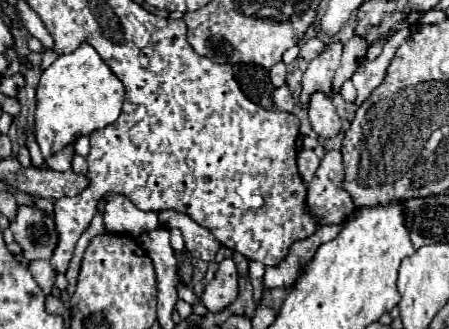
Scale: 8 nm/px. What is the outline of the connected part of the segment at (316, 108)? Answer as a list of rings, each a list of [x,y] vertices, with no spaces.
[[[314,92],[310,96],[308,120],[312,124],[312,130],[324,138],[336,136],[340,132],[340,124],[342,124],[332,100],[324,92]]]

